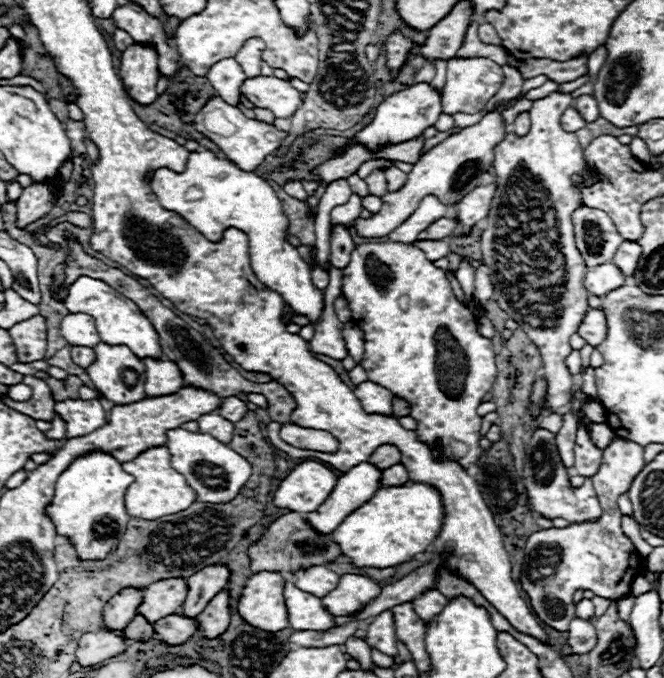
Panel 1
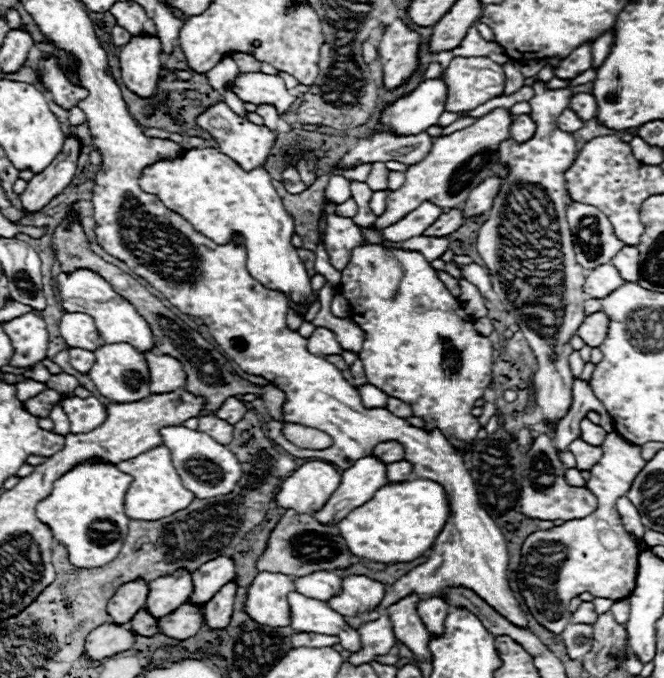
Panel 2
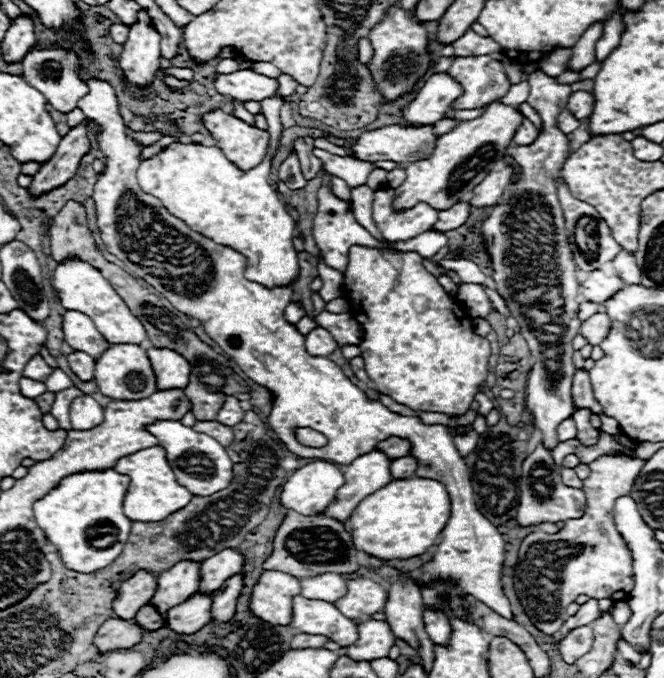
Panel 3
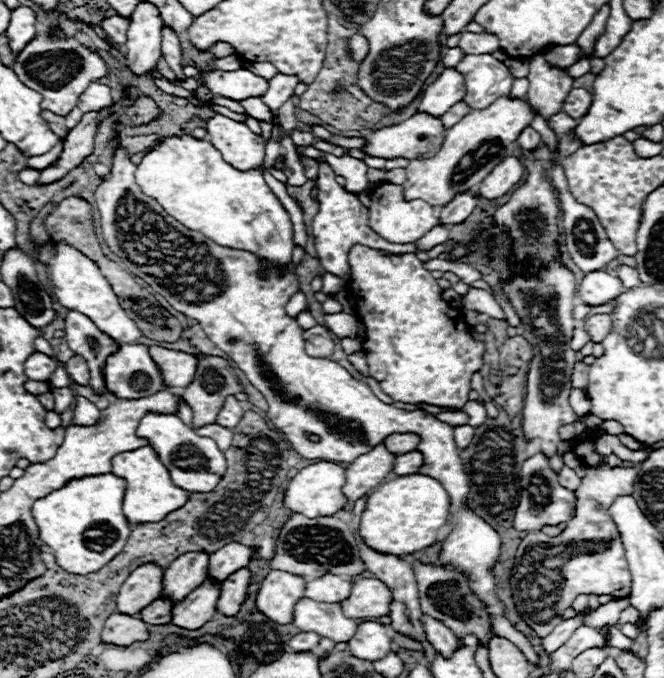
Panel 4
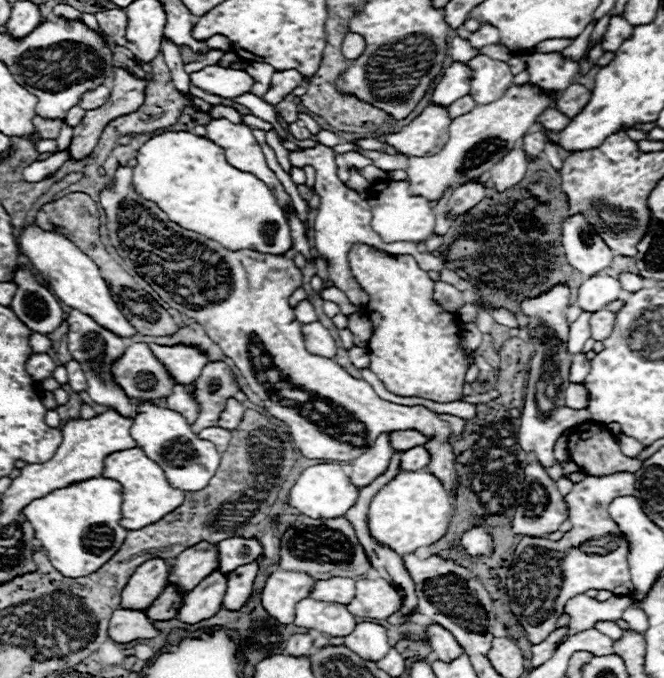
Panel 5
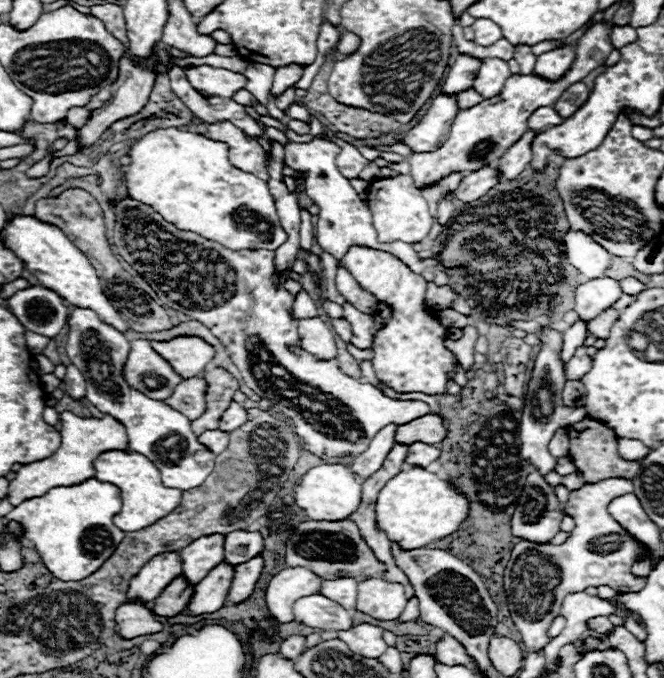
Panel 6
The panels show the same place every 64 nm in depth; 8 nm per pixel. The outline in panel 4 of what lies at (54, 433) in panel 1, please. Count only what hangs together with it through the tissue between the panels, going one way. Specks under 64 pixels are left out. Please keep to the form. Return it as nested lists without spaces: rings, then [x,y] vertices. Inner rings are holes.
[[[70,388],[54,390],[52,394],[54,394],[54,398],[56,398],[56,402],[54,402],[54,412],[56,412],[56,414],[62,414],[62,412],[72,404],[72,400],[74,400],[74,392],[72,392]]]

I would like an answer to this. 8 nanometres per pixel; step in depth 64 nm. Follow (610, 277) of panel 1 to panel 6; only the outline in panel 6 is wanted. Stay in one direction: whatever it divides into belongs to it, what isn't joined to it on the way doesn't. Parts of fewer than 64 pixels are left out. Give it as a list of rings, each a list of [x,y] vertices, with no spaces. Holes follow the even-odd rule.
[[[602,276],[602,278],[588,280],[586,284],[580,284],[576,288],[576,312],[584,320],[592,320],[600,312],[610,308],[622,294],[624,292],[622,292],[618,280],[614,280],[614,278]]]

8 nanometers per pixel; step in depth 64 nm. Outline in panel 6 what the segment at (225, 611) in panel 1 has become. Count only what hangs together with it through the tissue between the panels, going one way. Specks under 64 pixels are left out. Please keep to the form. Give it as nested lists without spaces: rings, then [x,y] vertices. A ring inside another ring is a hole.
[[[256,556],[256,558],[236,566],[234,578],[230,584],[230,594],[228,594],[228,600],[232,604],[240,604],[244,598],[248,598],[248,594],[252,594],[254,584],[258,582],[258,576],[262,574],[262,568],[264,568],[262,556]]]

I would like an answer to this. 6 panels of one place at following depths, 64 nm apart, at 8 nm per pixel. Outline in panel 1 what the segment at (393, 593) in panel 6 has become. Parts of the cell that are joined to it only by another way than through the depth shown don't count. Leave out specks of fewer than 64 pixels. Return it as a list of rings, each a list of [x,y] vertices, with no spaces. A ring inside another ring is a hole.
[[[344,574],[340,576],[338,586],[328,592],[322,602],[328,606],[330,614],[336,616],[352,616],[360,612],[368,602],[372,602],[380,594],[380,586],[366,576]]]

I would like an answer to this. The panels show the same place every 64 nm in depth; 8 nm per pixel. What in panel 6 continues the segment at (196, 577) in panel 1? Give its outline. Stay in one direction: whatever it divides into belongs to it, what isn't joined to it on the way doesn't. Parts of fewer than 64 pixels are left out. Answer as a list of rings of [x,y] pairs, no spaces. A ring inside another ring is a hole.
[[[232,532],[226,536],[224,540],[224,562],[228,562],[230,566],[238,566],[240,562],[248,562],[252,560],[256,554],[262,552],[264,540],[260,536],[260,532]]]

